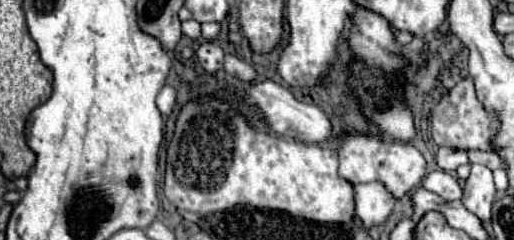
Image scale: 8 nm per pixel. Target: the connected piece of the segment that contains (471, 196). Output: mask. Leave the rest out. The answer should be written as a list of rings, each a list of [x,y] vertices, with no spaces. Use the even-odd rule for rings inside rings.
[[[473,165],[461,197],[461,203],[465,205],[465,209],[475,213],[481,221],[489,221],[495,195],[497,195],[497,189],[493,183],[491,169],[485,165]]]

